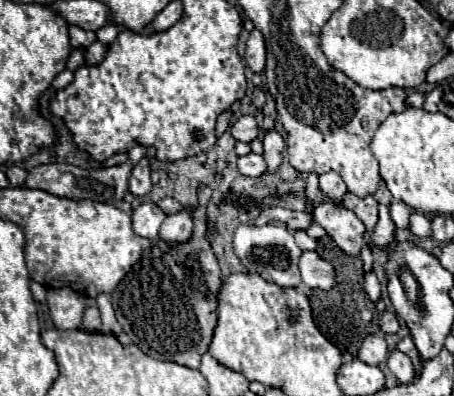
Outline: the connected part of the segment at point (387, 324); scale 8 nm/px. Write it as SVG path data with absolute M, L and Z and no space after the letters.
M385 310L381 314L381 330L387 332L387 334L395 334L399 330L399 322L397 322L397 316L389 310Z

